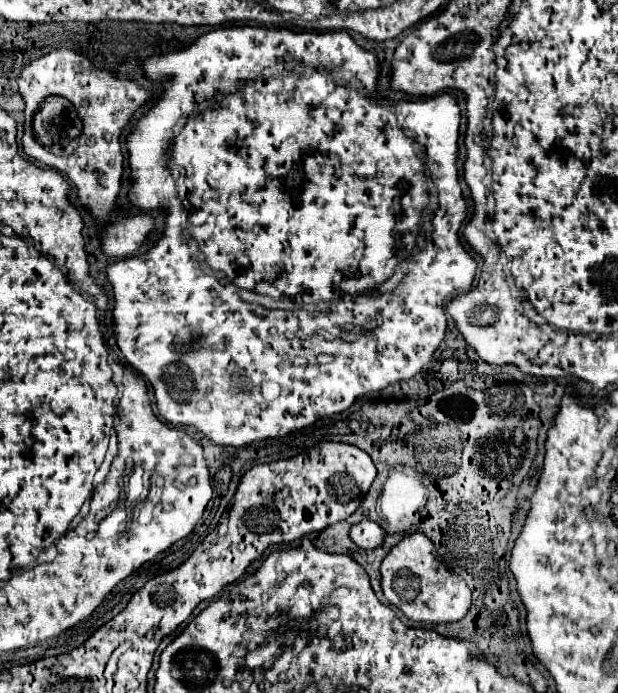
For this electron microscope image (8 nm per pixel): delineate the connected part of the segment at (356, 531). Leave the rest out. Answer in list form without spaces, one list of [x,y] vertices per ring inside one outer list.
[[[368,519],[354,523],[350,527],[350,539],[354,539],[354,543],[358,547],[364,547],[364,549],[374,549],[374,547],[382,545],[384,535],[386,535],[384,529],[378,523],[368,521]]]

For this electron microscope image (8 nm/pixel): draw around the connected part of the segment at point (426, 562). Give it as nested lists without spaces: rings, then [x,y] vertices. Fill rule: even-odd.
[[[410,533],[394,545],[380,565],[382,591],[388,603],[396,605],[408,619],[418,623],[460,621],[470,609],[470,587],[466,581],[442,565],[436,545],[424,533]]]

